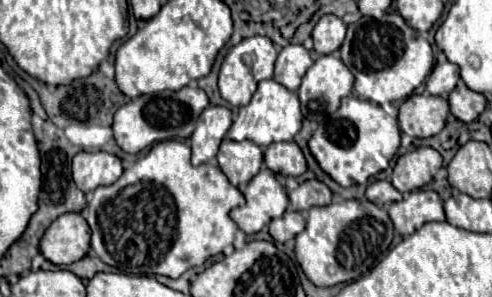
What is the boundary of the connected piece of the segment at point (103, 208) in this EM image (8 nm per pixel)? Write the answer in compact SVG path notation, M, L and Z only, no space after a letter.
M157 142L149 154L137 160L133 168L125 170L115 184L101 186L93 192L93 198L87 204L91 248L105 264L121 270L123 274L161 274L179 278L189 268L203 266L209 256L221 254L227 246L233 244L237 224L231 220L229 210L245 204L245 196L227 180L217 164L207 162L201 166L191 166L189 158L191 148L187 142Z

